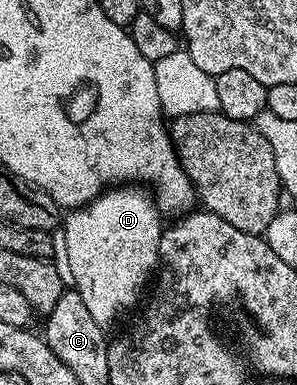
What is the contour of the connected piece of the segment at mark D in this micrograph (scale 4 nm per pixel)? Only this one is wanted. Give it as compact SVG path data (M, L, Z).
M119 185L110 187L99 196L95 198L89 205L84 205L80 209L71 210L64 219L62 230L64 229L64 251L66 253L66 263L68 271L75 283L75 292L79 293L82 297L82 303L89 309L90 315L93 316L94 321L99 325L109 326L110 322L118 318L124 311L134 306L139 299L146 283L151 282L157 267L159 266L160 257L160 241L161 235L164 230L164 222L162 223L160 216L162 216L159 205L156 203L155 198L145 189L138 185Z

